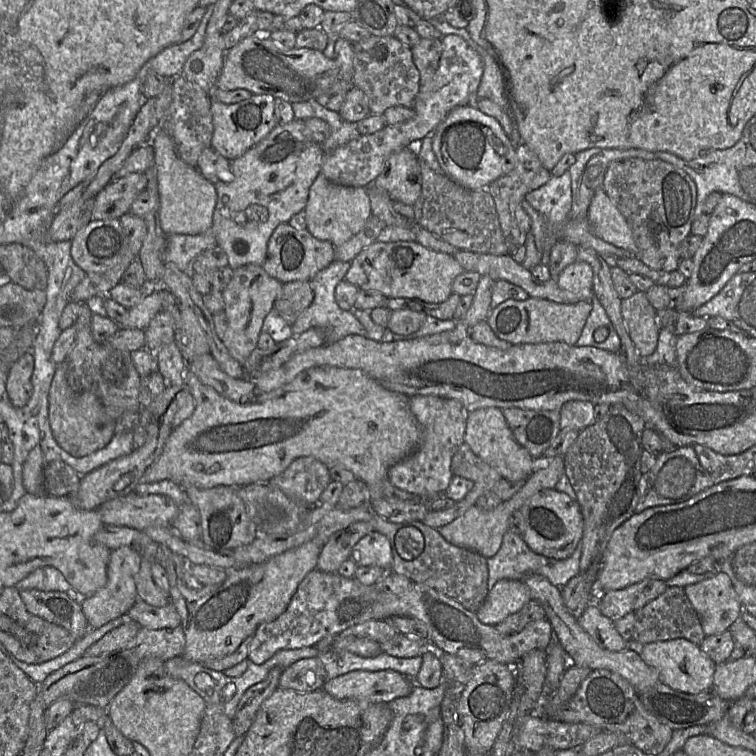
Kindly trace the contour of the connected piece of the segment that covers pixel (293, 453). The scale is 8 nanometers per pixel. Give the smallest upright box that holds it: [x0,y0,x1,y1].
[141,366,422,500]

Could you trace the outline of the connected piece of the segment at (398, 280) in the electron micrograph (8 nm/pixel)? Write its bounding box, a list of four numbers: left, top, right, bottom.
[345,241,465,303]

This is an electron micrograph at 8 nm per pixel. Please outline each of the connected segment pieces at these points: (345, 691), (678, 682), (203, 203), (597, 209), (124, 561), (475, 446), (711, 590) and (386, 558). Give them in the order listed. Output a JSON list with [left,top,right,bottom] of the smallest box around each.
[[322,670,414,703],[640,639,717,694],[151,129,217,235],[587,188,638,257],[80,546,143,629],[465,407,538,481],[684,572,743,636],[350,531,393,571]]

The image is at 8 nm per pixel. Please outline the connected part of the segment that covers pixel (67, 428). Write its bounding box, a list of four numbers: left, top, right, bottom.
[49,361,116,457]

